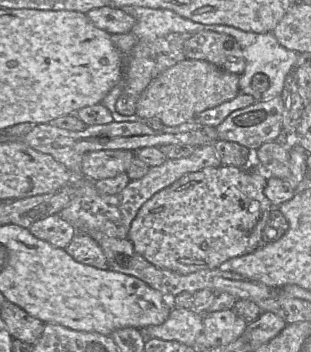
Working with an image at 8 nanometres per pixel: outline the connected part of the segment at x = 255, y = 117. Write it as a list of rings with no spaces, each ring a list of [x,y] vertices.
[[[281,95],[232,112],[216,128],[218,140],[236,142],[251,150],[273,142],[282,131]]]

